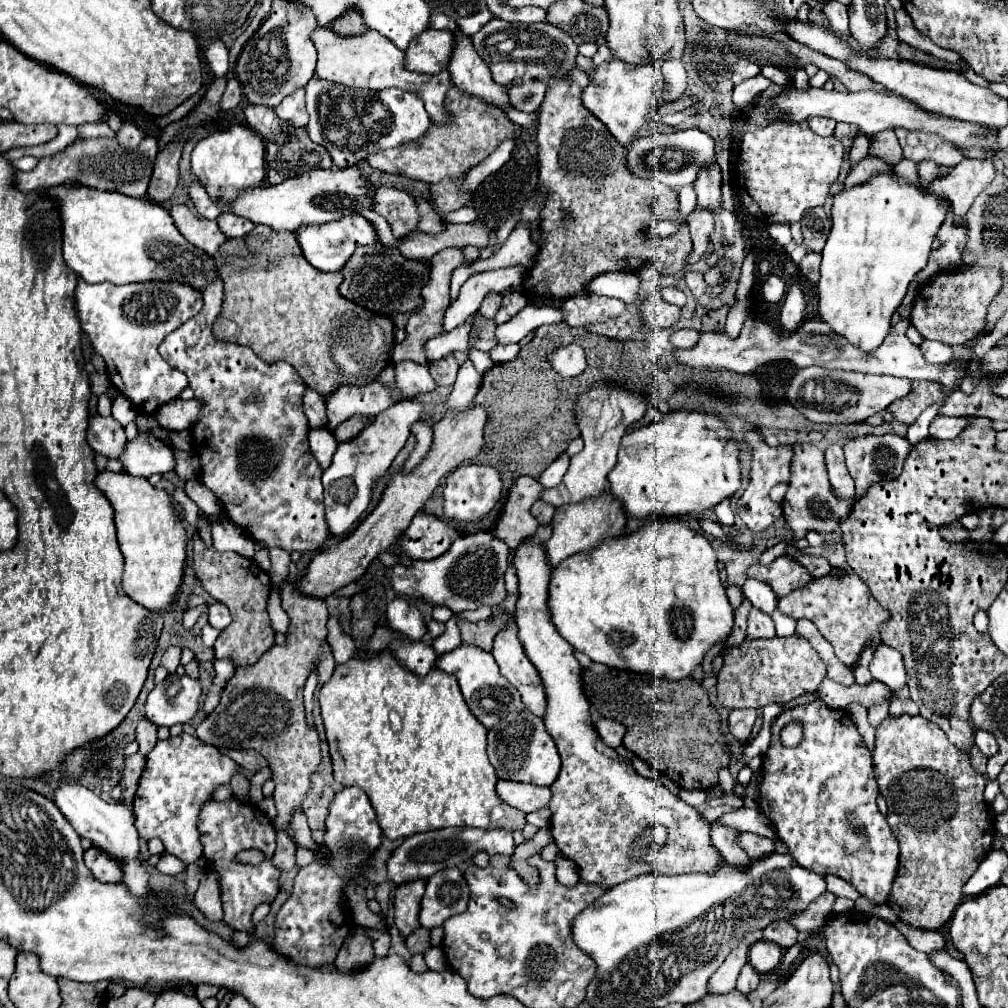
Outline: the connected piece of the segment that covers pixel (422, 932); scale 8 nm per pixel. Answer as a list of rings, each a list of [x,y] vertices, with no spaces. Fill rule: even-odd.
[[[424,927],[416,929],[416,931],[406,939],[406,947],[408,947],[410,955],[416,955],[416,953],[424,955],[424,953],[430,949],[430,931],[424,929]]]

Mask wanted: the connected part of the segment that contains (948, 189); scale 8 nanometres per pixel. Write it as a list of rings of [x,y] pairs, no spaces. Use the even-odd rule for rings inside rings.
[[[964,159],[960,165],[929,186],[929,193],[946,195],[954,203],[954,211],[966,213],[980,191],[994,179],[994,165],[990,159]]]

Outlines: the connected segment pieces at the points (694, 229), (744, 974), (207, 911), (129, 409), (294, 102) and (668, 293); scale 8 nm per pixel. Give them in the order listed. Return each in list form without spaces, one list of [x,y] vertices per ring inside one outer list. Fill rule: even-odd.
[[[694,209],[688,215],[688,227],[690,227],[692,243],[694,243],[694,249],[688,255],[688,263],[692,263],[692,261],[698,261],[706,253],[708,239],[710,239],[708,235],[714,229],[714,213],[710,209]]]
[[[746,963],[746,965],[742,967],[742,971],[740,971],[740,975],[738,975],[736,989],[748,995],[748,993],[756,991],[758,983],[760,983],[760,975],[758,975],[758,971],[756,971],[756,969],[754,969],[750,963]]]
[[[214,871],[204,873],[204,877],[200,881],[200,887],[198,887],[196,895],[194,895],[194,905],[210,921],[222,921],[224,919],[218,875]]]
[[[116,393],[116,397],[112,399],[112,417],[125,427],[128,423],[135,420],[137,415],[136,407],[122,393]]]
[[[298,89],[292,97],[286,97],[274,111],[282,121],[288,121],[296,127],[306,129],[308,113],[306,113],[306,105],[304,105],[304,89]]]
[[[663,286],[661,294],[665,301],[679,307],[683,307],[686,303],[686,295],[677,287]]]

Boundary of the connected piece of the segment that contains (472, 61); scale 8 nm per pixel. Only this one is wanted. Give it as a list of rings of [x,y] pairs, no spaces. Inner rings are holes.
[[[456,29],[456,45],[448,63],[448,71],[450,71],[452,83],[458,89],[470,95],[478,95],[486,103],[492,103],[496,107],[508,105],[506,87],[498,85],[492,79],[492,73],[484,63],[484,59],[476,53],[472,39],[460,29]]]

